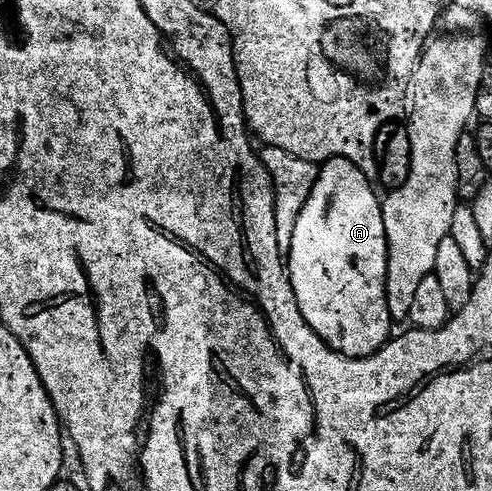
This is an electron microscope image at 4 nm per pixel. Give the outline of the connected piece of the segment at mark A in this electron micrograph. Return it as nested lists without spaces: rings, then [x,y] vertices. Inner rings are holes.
[[[338,157],[322,162],[319,170],[319,178],[309,195],[309,203],[305,203],[305,211],[301,211],[301,219],[297,219],[297,231],[293,231],[293,243],[286,258],[285,268],[291,278],[291,286],[295,292],[295,298],[299,304],[299,315],[317,331],[319,340],[327,345],[334,353],[340,353],[346,357],[373,357],[375,353],[384,348],[392,340],[393,322],[387,306],[387,236],[385,235],[385,219],[383,218],[383,201],[375,194],[376,186],[372,178],[366,177],[357,166],[349,163],[349,159]]]

